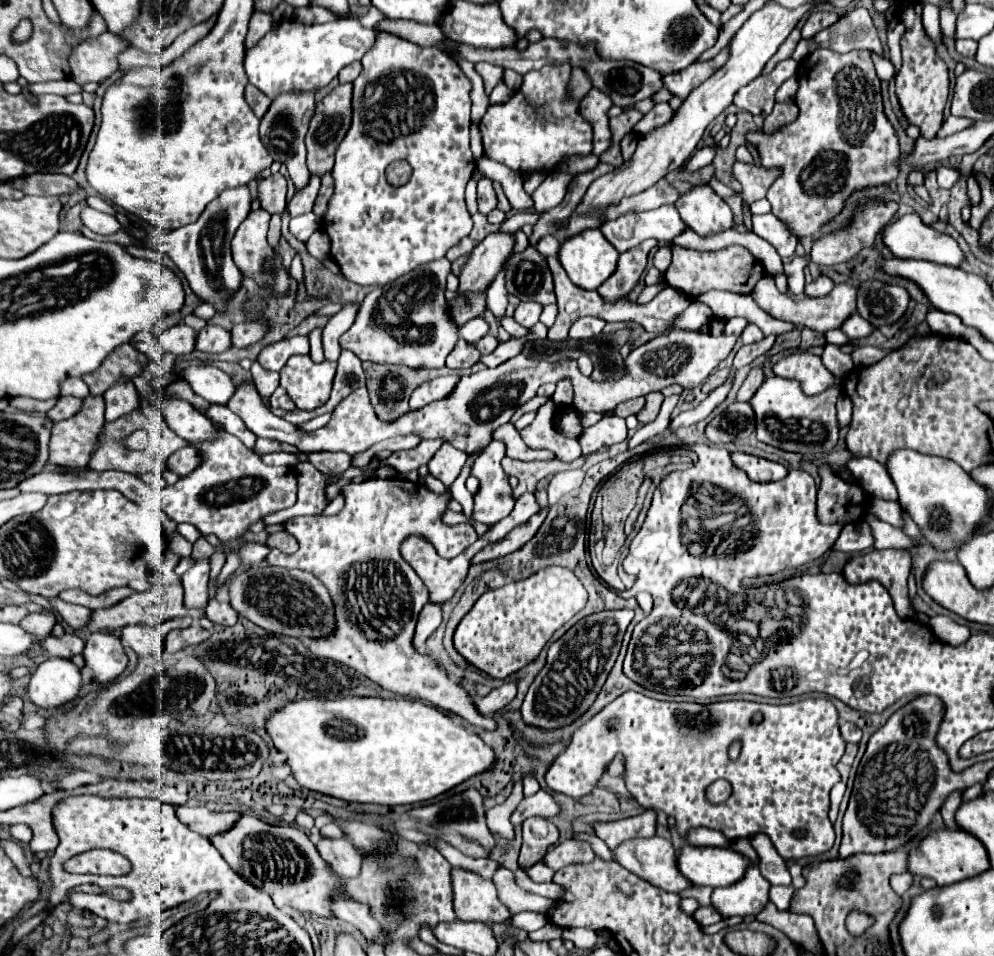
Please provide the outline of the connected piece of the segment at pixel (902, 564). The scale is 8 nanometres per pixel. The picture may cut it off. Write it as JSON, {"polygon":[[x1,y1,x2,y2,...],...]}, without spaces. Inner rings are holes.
{"polygon":[[872,550,864,556,852,558,844,566,844,578,850,584,862,584,868,580,882,582,900,618,912,618,914,610,908,602,908,576,910,576,910,554,906,550]]}

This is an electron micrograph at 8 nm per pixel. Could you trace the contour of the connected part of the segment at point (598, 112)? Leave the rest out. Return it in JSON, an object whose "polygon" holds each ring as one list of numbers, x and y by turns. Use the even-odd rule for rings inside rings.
{"polygon":[[592,88,592,90,584,96,584,100,582,100,582,104,580,104,580,110,582,110,582,114,584,114,584,116,592,122,592,126,594,126,596,118,600,118,600,116,608,118,608,110,610,110,612,106,614,106,614,104,612,104,612,98,610,98,608,94,600,92,598,88]]}

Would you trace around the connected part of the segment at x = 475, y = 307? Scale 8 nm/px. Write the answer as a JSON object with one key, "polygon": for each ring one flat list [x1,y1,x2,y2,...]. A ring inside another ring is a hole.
{"polygon":[[476,292,474,294,474,304,470,304,470,296,456,296,448,302,448,314,452,316,454,324,458,324,458,328,462,324,466,324,472,318,482,316,486,310,486,300,484,300,484,292]]}

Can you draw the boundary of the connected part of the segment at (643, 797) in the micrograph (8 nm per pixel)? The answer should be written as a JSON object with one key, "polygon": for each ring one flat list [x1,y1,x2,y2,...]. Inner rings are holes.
{"polygon":[[624,692,572,734,572,742,568,742,566,750,552,762,550,770,546,772,546,782,554,792,570,796,572,800,580,800,598,786,598,780,602,778,609,763,618,752,622,752,626,756,628,792,640,806,662,810,668,816,674,816,680,838,686,838,690,828,700,826,720,830,728,842,764,832,770,836,774,848,784,860,798,860,804,856,824,854,834,846,836,836,834,826,828,820,828,794,830,788,840,782,836,764,840,762,844,748,846,742,840,736,838,712,826,698,806,698,786,706,742,700,696,704,660,702,640,692],[754,712,764,714,764,720,760,724,750,722],[734,740,742,740,742,754,736,762,728,758,728,746],[718,778,724,778,732,784,732,794,726,802,712,804,702,798,702,792],[798,830,804,830,806,834,798,838,794,834]]}

